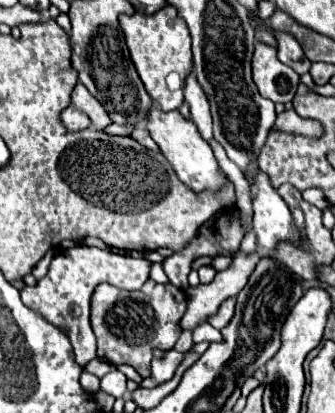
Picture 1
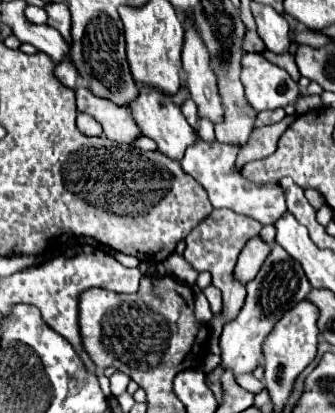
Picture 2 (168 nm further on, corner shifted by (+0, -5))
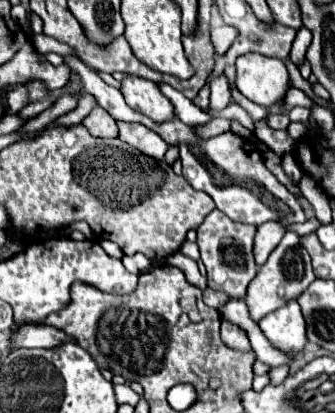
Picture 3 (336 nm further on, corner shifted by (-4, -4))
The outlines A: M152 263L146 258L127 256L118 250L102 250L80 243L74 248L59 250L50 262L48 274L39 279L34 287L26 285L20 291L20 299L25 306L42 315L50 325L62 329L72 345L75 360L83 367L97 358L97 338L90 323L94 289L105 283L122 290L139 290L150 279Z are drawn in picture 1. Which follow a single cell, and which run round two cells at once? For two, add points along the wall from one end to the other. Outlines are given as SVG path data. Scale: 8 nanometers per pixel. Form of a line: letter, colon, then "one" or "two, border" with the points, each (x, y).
A: one

